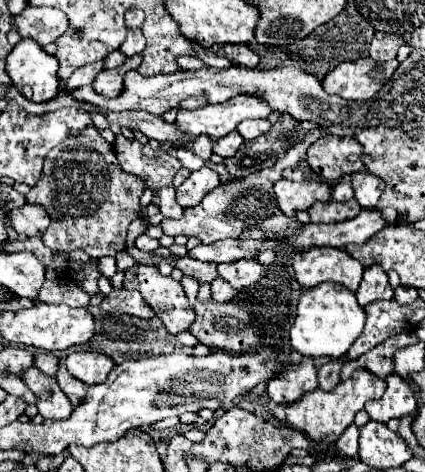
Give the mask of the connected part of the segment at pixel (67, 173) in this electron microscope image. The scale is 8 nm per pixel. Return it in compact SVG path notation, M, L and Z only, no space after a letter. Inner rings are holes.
M93 124L87 126L85 132L81 132L79 136L69 136L69 140L63 140L49 152L49 156L45 158L45 164L43 164L43 176L37 182L37 186L33 186L29 190L27 202L41 204L51 216L51 224L43 236L43 242L47 248L63 250L63 252L81 248L87 254L91 254L93 258L101 258L101 256L115 256L117 252L121 252L125 248L129 224L135 218L143 216L141 194L145 190L145 180L123 172L121 166L117 164L111 144L97 136L95 138L97 142L93 146L91 134L97 134L97 128Z

